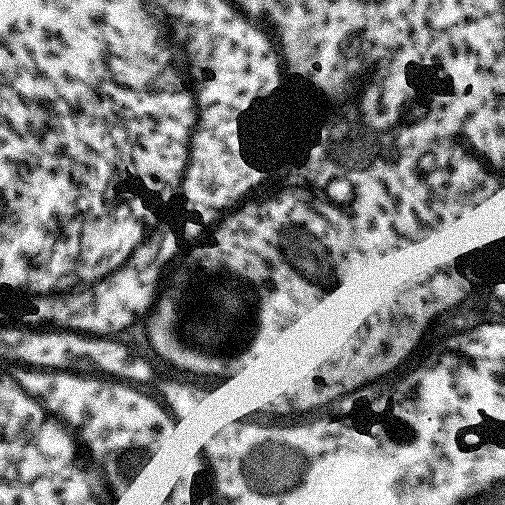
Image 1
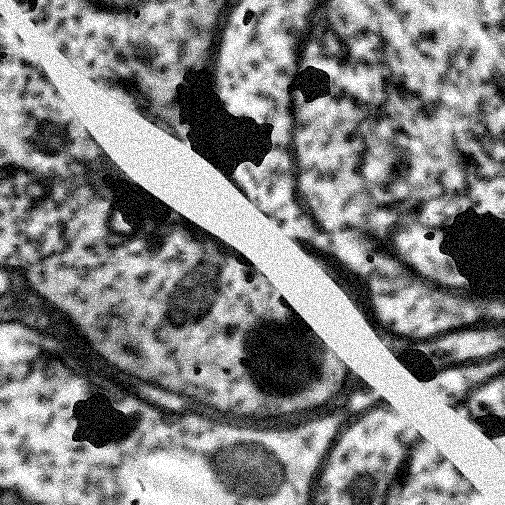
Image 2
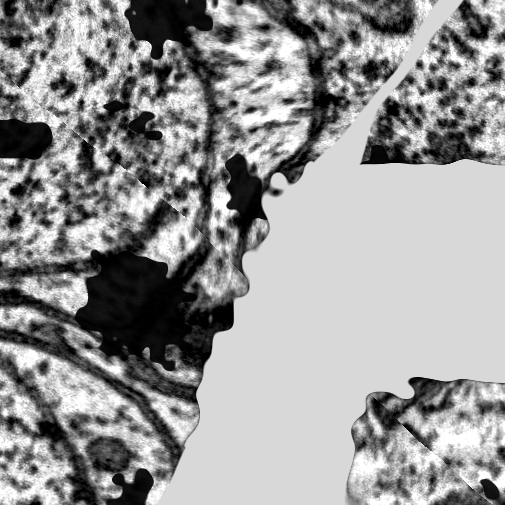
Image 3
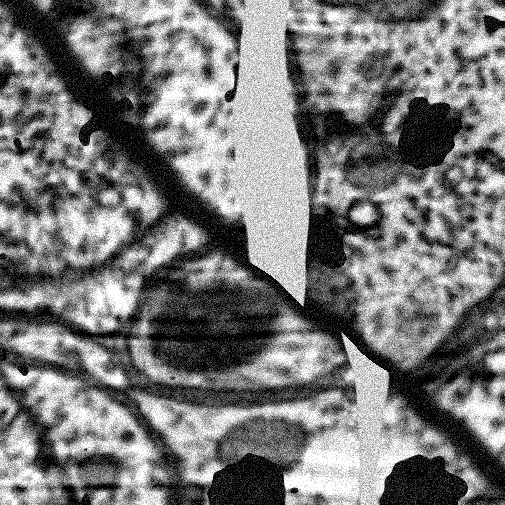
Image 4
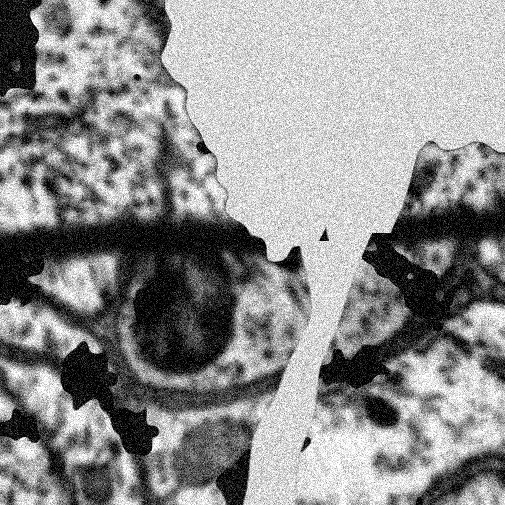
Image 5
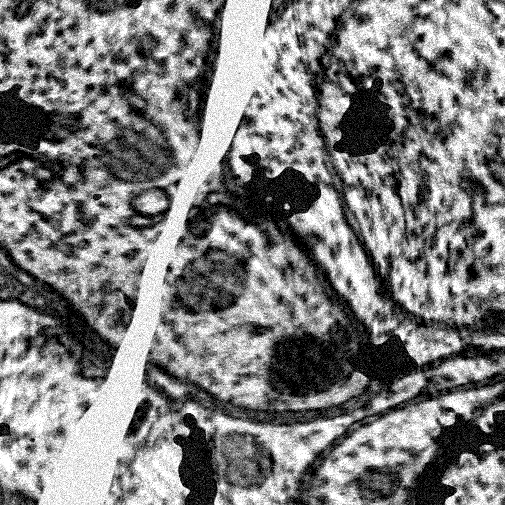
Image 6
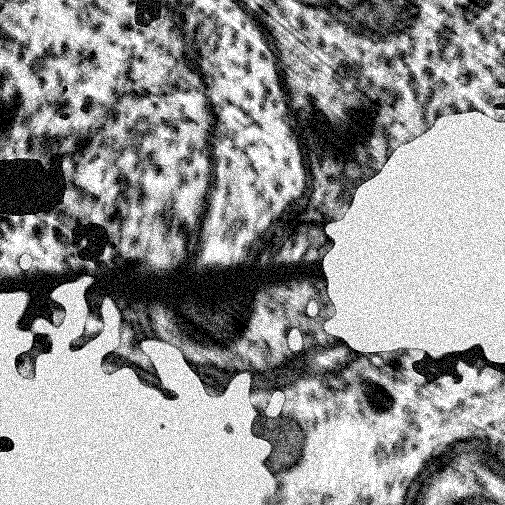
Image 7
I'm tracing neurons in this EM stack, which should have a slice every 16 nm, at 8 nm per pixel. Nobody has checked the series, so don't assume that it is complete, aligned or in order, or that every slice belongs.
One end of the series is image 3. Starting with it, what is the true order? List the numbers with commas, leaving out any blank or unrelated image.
3, 6, 2, 4, 1, 7, 5

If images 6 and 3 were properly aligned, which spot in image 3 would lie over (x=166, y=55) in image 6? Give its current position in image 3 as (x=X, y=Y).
(x=355, y=80)

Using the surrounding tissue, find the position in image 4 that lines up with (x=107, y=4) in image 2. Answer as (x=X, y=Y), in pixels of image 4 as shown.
(x=413, y=12)

